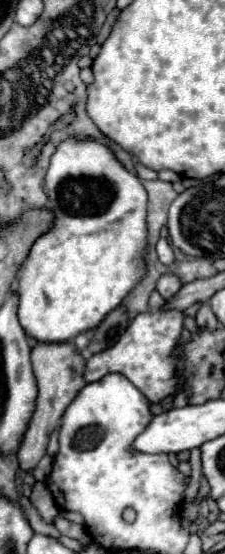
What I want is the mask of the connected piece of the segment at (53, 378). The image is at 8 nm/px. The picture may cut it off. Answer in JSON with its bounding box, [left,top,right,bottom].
[19,343,85,471]

